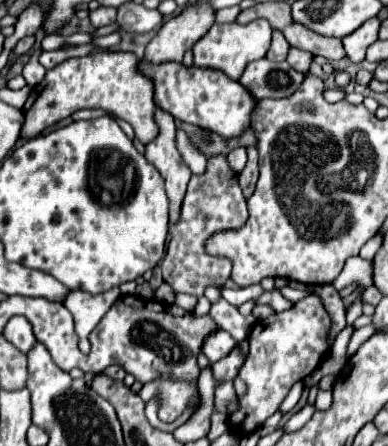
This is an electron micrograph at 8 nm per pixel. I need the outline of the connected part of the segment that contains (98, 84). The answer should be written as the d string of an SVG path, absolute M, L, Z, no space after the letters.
M94 52L84 58L70 58L58 64L54 70L48 70L46 78L38 86L32 88L30 98L22 108L26 118L22 138L36 138L46 128L84 108L102 108L126 120L142 144L152 142L160 132L154 122L156 104L152 100L152 82L140 76L138 58L130 52Z

